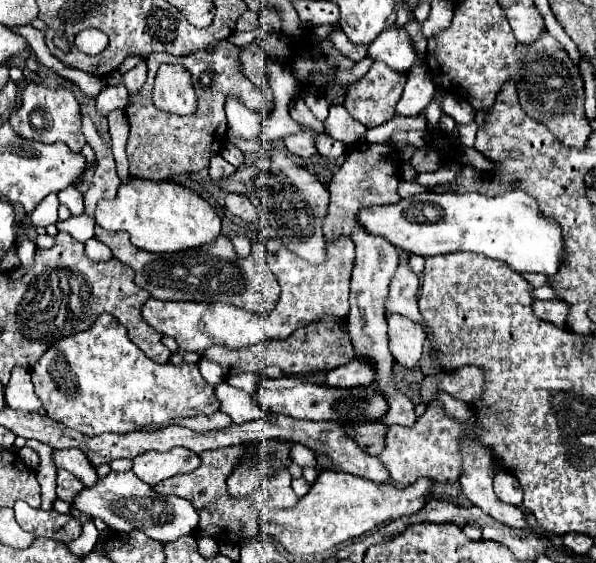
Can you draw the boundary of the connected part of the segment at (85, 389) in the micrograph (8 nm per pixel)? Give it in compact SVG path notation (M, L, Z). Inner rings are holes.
M101 314L91 330L73 334L55 342L33 366L31 374L35 394L43 402L43 408L49 418L93 438L103 432L133 432L141 430L149 424L167 426L177 418L191 418L197 414L213 414L219 410L219 402L213 394L213 386L209 386L199 374L197 364L157 364L145 354L141 354L139 346L135 346L125 332L125 326L117 322L111 314Z

